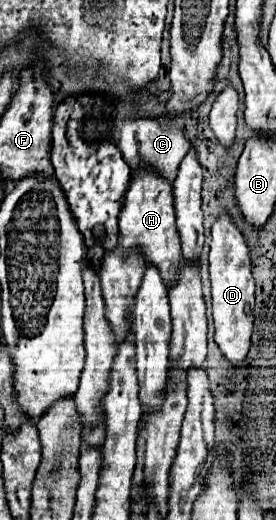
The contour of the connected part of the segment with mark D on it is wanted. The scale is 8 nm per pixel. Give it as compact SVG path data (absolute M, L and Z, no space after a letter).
M222 214L212 226L210 244L210 282L212 282L212 318L214 318L214 340L220 352L232 362L242 366L248 350L254 324L254 278L250 272L248 246L242 232L234 226L228 214Z

